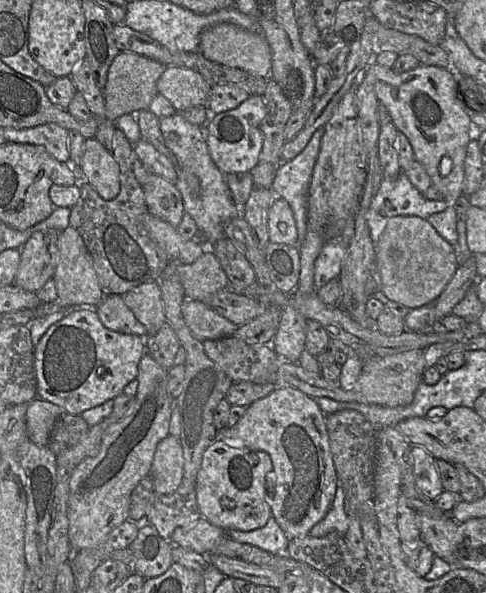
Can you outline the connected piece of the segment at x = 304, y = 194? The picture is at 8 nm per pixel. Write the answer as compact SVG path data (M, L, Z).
M324 127L316 130L299 155L281 163L271 187L275 196L286 200L292 209L299 245L306 236L308 189L324 132Z

